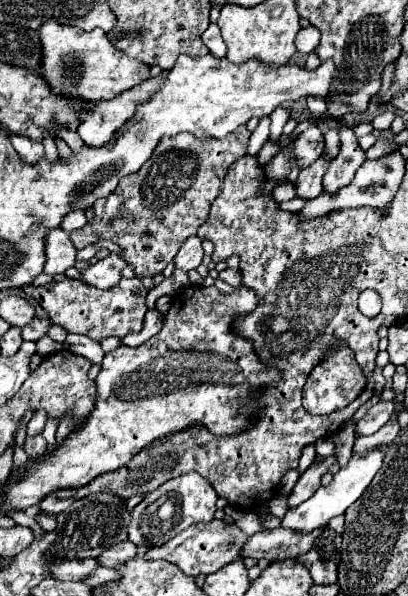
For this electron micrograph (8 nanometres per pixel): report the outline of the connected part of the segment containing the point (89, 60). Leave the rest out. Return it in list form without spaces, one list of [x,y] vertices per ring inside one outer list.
[[[49,19],[39,27],[39,39],[43,47],[41,73],[55,95],[63,93],[67,97],[79,97],[85,103],[97,103],[113,99],[149,79],[149,67],[115,49],[101,29],[85,33],[79,27],[59,25],[55,19]]]

